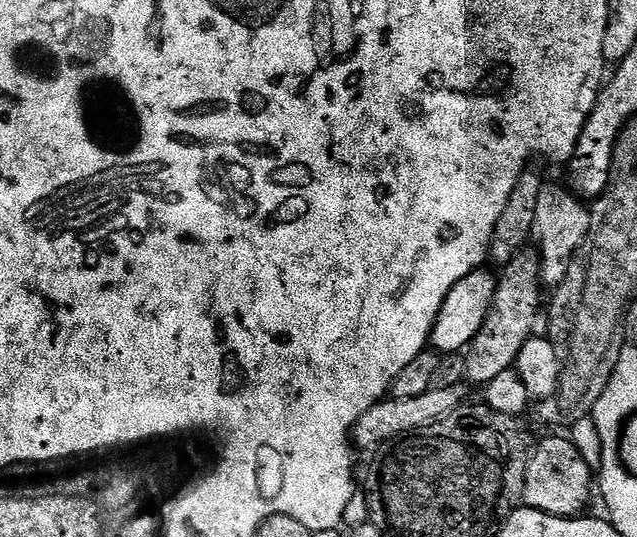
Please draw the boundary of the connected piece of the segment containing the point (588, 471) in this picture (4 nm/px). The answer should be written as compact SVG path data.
M566 436L547 437L534 446L524 477L522 504L554 517L578 517L587 500L593 497L593 470L582 458L581 451Z

